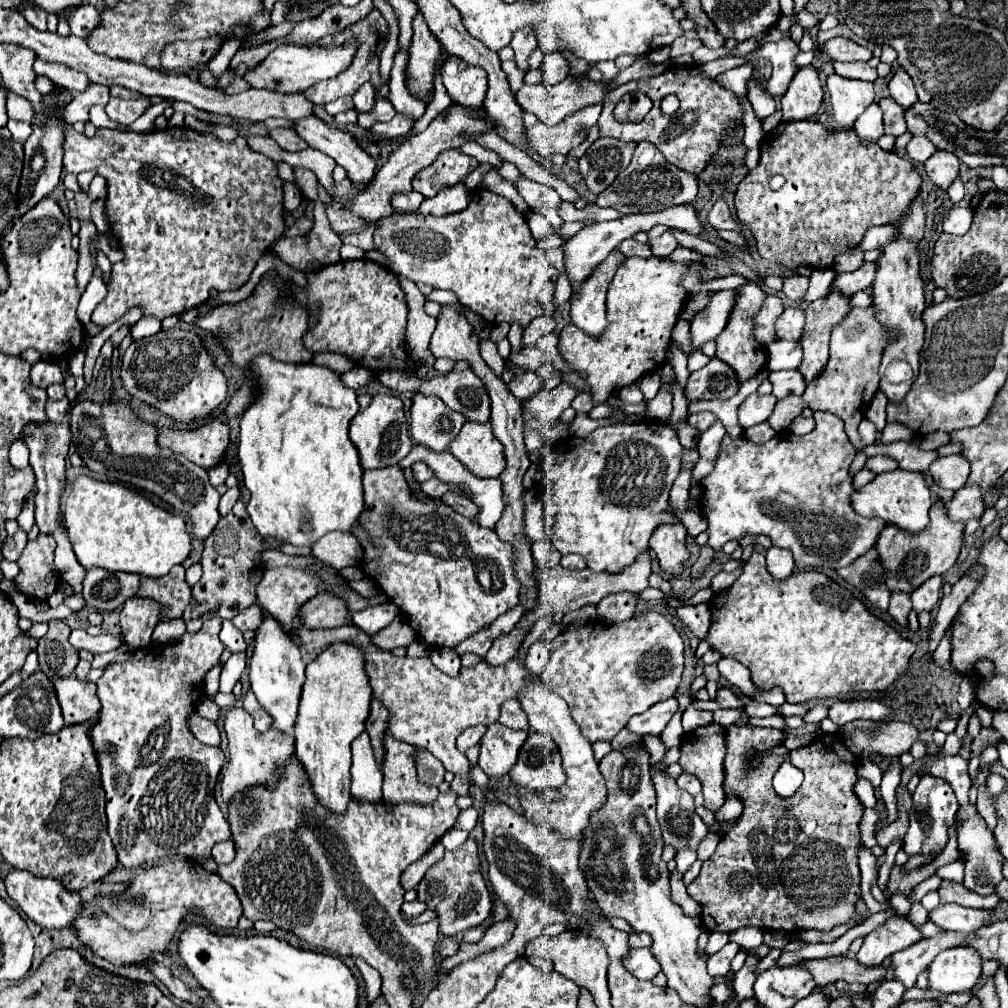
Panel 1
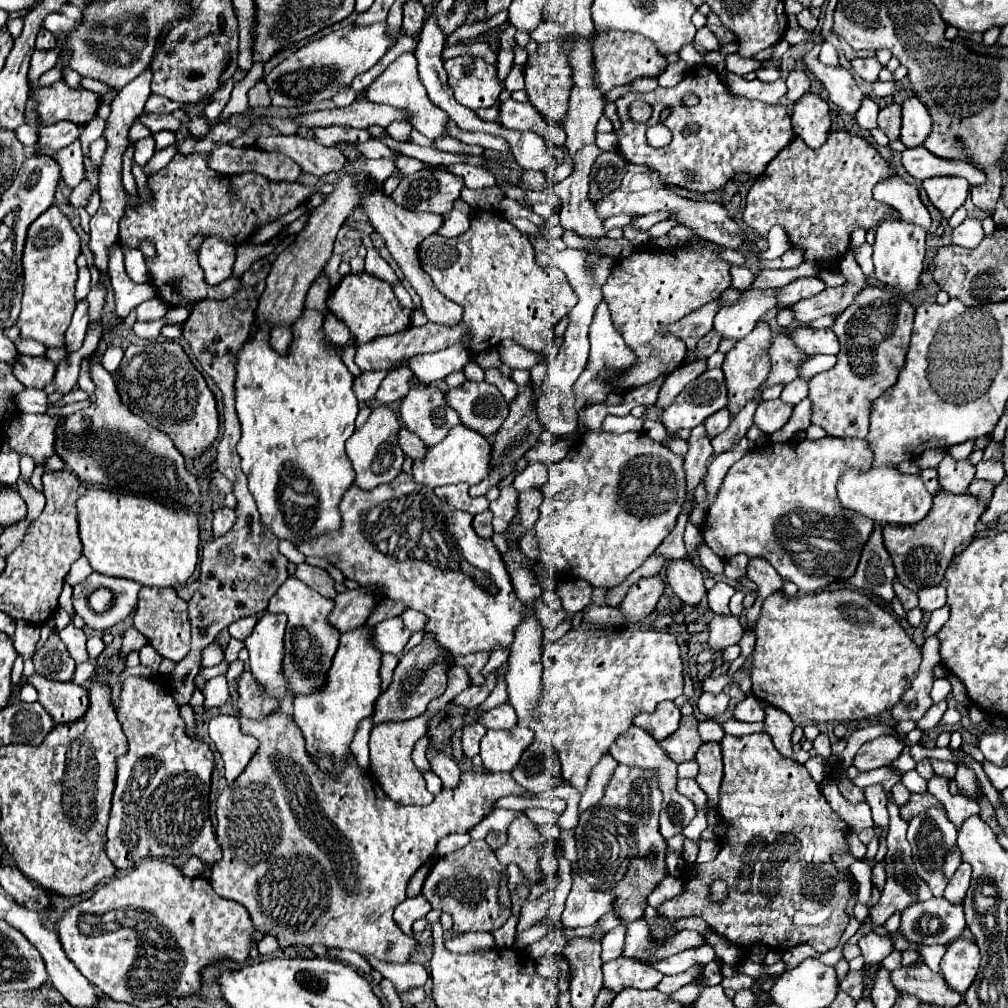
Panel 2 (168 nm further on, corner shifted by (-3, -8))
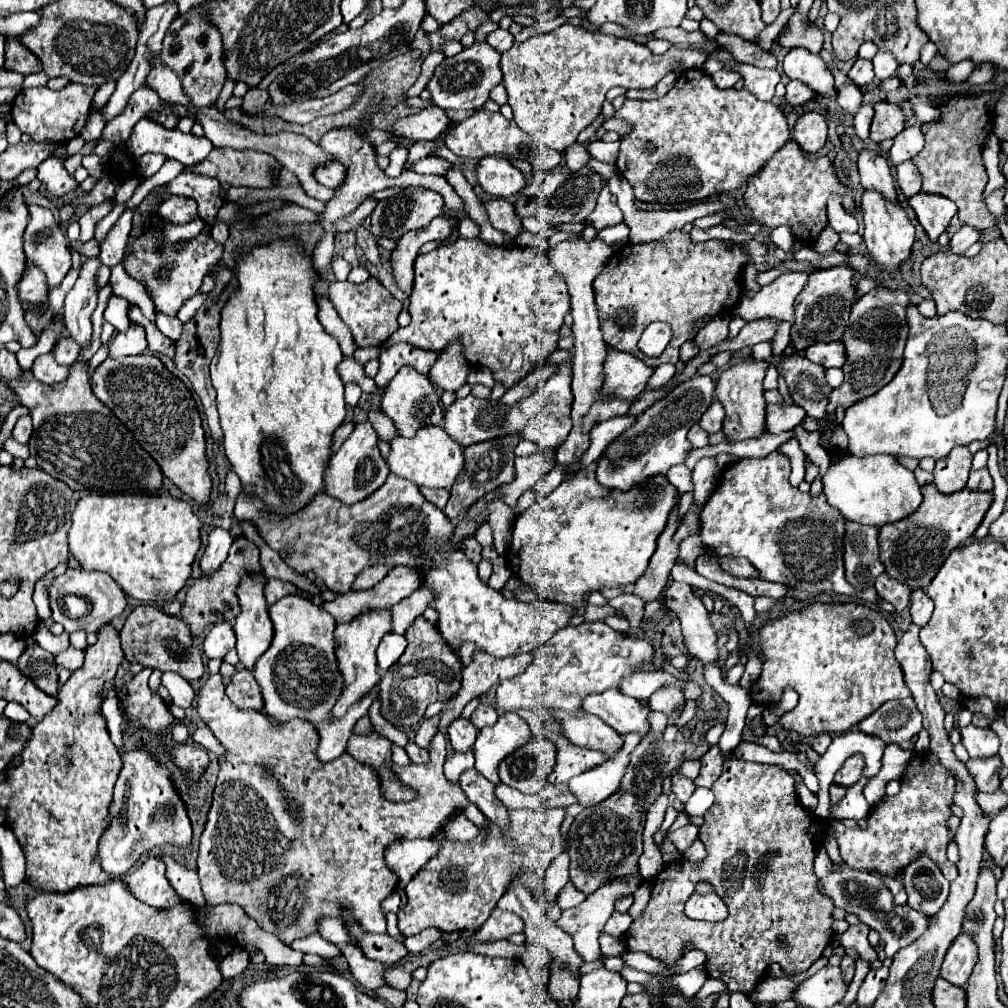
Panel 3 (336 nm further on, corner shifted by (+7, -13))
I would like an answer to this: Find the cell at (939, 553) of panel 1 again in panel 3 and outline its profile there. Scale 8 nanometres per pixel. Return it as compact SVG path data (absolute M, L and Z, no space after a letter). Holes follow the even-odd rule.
M934 484L922 488L924 500L920 508L908 518L880 528L880 560L886 566L890 578L906 582L912 590L926 588L936 576L936 568L948 558L948 554L974 534L982 522L988 506L992 504L990 492L970 492L966 488L954 494L942 494Z

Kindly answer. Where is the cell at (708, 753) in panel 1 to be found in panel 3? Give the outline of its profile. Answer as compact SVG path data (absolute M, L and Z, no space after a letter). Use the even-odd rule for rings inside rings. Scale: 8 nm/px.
M712 746L702 758L700 758L700 762L702 762L702 768L700 768L700 776L694 780L694 784L696 786L706 786L706 788L710 788L714 782L716 782L716 778L720 776L720 772L722 772L722 752L720 752L720 764L718 764L718 746Z

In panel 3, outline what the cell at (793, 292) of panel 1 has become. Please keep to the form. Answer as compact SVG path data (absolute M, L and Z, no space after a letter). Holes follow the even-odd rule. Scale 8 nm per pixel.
M844 264L826 268L826 270L818 270L808 276L808 282L806 282L802 294L798 294L796 304L794 304L794 308L796 308L796 340L792 340L790 344L796 350L804 350L804 348L812 346L814 342L830 342L830 340L842 338L844 328L848 326L850 306L856 298L856 292L852 286L854 280L856 280L856 274Z

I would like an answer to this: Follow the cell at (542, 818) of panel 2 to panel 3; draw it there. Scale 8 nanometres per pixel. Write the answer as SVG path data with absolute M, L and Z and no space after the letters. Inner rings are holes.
M550 808L550 810L510 810L510 826L512 826L510 842L502 838L500 830L498 830L494 824L492 824L492 832L490 832L490 834L484 834L484 830L482 830L482 834L480 834L478 838L474 838L472 842L452 842L452 840L448 840L448 838L444 836L444 832L440 832L438 836L434 836L434 840L438 840L438 842L442 844L440 854L434 856L432 860L428 860L428 864L424 864L424 868L422 868L422 870L410 880L410 884L404 888L404 890L406 890L406 896L408 896L408 904L406 904L406 908L400 910L400 914L398 914L398 928L400 928L400 932L402 932L404 936L414 936L414 934L418 934L420 930L424 930L424 928L428 928L428 926L436 926L436 928L440 928L442 932L478 930L478 928L482 928L482 924L486 922L486 918L490 918L492 910L496 908L498 898L506 892L508 884L510 884L516 876L522 876L522 878L526 880L526 886L532 890L532 894L538 894L538 892L542 894L542 892L544 892L544 874L546 874L546 870L550 868L552 860L562 852L562 838L560 838L560 824L562 824L562 820L564 820L564 810L562 810L562 808Z

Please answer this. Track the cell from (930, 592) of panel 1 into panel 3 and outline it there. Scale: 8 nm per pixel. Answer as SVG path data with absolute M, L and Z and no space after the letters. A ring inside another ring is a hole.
M914 590L912 598L910 598L912 622L918 626L926 626L926 622L932 616L932 610L934 610L934 602L922 590Z

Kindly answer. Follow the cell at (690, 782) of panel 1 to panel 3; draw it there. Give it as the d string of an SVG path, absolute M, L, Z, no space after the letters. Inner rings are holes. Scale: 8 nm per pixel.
M672 774L672 792L676 794L676 800L678 800L678 802L686 804L688 798L692 796L694 788L696 788L696 786L694 786L692 780L688 780L688 778L680 776L680 774Z

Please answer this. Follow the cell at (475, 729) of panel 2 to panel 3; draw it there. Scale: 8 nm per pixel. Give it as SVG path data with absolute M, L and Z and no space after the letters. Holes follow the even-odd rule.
M458 718L448 726L448 740L456 752L468 752L476 740L476 734L478 730L464 718Z

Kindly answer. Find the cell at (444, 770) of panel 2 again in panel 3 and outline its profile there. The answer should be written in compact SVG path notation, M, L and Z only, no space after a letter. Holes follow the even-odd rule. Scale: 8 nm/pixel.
M408 742L408 746L406 746L406 752L408 752L408 756L410 756L410 760L412 760L414 764L426 764L426 762L430 760L428 752L426 752L424 748L416 746L414 742Z

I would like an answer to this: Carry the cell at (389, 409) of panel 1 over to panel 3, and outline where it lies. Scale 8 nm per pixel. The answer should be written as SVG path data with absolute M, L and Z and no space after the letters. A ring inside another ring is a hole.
M362 422L362 424L356 424L350 438L330 458L324 490L326 490L326 494L330 494L346 504L354 504L354 502L360 502L362 498L370 496L374 490L378 490L382 486L382 482L386 482L388 472L390 472L388 464L378 450L378 434L370 426L370 422Z

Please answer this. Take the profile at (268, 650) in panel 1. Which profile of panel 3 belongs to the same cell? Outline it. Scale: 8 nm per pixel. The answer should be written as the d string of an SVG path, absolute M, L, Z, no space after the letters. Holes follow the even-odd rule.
M244 576L238 586L242 612L236 616L236 652L246 670L254 670L254 662L268 650L272 642L272 622L268 618L268 604L264 598L266 578Z

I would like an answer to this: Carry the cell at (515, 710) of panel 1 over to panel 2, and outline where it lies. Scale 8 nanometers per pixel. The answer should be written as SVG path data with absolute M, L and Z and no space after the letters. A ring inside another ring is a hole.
M502 703L502 705L482 713L480 723L486 729L508 729L508 727L518 723L518 717L516 717L516 711L512 709L510 703Z

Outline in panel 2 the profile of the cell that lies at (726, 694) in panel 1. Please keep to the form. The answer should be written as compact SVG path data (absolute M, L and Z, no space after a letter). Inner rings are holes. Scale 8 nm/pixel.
M704 691L702 697L698 699L698 711L700 711L704 717L712 719L712 717L716 717L716 715L720 715L720 713L726 711L728 701L730 701L730 697L728 697L726 693L714 695L714 693L706 693L706 691Z

